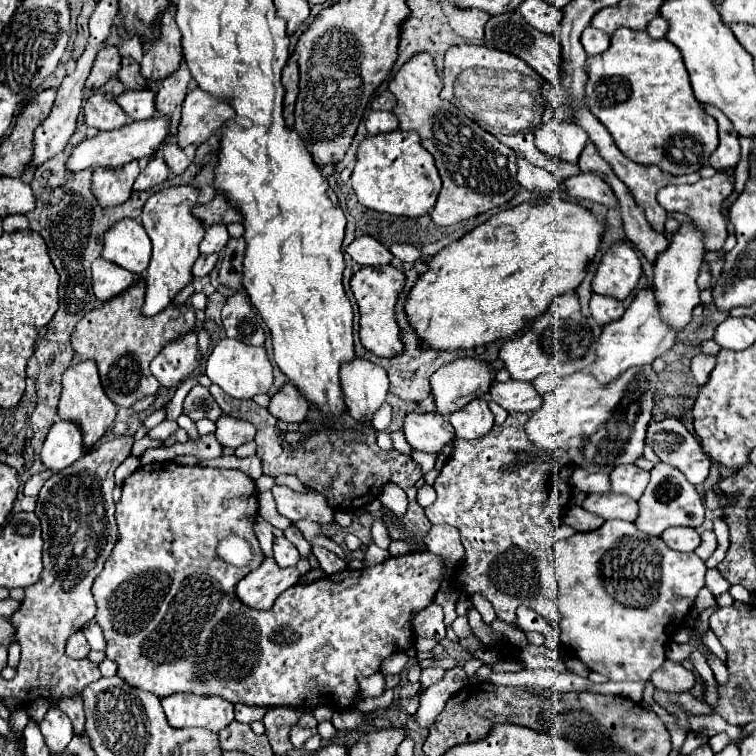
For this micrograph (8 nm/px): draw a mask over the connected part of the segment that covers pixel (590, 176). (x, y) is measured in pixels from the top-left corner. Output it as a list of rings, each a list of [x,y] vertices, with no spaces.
[[[580,173],[574,177],[564,179],[564,187],[568,195],[576,199],[590,199],[596,203],[602,203],[606,207],[616,207],[616,195],[614,191],[596,175],[596,173]]]

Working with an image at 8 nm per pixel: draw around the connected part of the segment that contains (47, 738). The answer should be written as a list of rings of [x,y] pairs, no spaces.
[[[48,709],[46,717],[38,723],[44,743],[50,749],[52,755],[58,755],[66,749],[66,745],[72,739],[72,723],[68,715],[64,715],[60,709]]]

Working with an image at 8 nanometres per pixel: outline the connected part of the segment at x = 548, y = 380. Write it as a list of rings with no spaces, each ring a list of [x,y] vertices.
[[[538,375],[534,381],[532,381],[534,389],[540,393],[540,395],[546,395],[548,391],[554,391],[558,385],[560,385],[560,377],[556,375]]]

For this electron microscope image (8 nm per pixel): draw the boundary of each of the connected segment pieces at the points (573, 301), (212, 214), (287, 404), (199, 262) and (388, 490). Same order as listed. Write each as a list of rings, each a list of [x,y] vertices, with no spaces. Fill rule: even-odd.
[[[564,293],[564,295],[554,297],[550,307],[548,307],[548,311],[554,313],[556,317],[560,317],[560,319],[568,319],[570,315],[578,313],[580,311],[580,303],[578,303],[576,293]]]
[[[216,195],[210,203],[206,205],[196,205],[194,207],[194,215],[206,225],[214,225],[214,223],[222,223],[222,225],[230,225],[230,223],[240,223],[242,215],[238,215],[238,211],[226,203],[226,197]]]
[[[286,383],[272,399],[268,405],[268,411],[278,417],[280,421],[304,421],[306,413],[308,413],[308,403],[306,399],[300,395],[298,387],[292,383]]]
[[[200,255],[192,267],[192,273],[196,277],[204,277],[208,275],[214,267],[216,267],[216,261],[218,261],[218,255]]]
[[[384,483],[384,487],[380,489],[380,501],[384,507],[388,507],[392,513],[396,513],[398,517],[402,517],[406,513],[406,507],[408,507],[408,497],[406,493],[394,485],[394,483]]]

